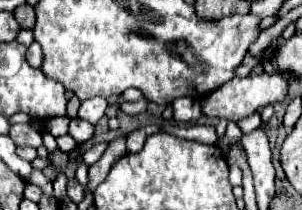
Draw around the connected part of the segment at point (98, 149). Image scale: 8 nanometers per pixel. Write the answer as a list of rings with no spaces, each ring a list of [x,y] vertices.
[[[95,144],[95,146],[91,146],[91,148],[81,156],[81,160],[83,160],[87,166],[91,166],[91,164],[95,164],[95,162],[101,158],[101,154],[105,152],[105,148],[107,148],[107,144]]]

